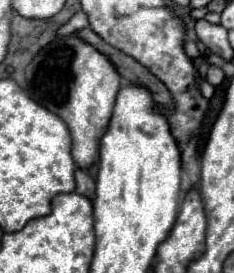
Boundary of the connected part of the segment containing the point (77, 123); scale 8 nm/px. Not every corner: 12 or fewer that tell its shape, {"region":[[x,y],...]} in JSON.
{"region":[[75,33],[25,69],[29,95],[59,115],[81,169],[97,161],[121,85]]}

